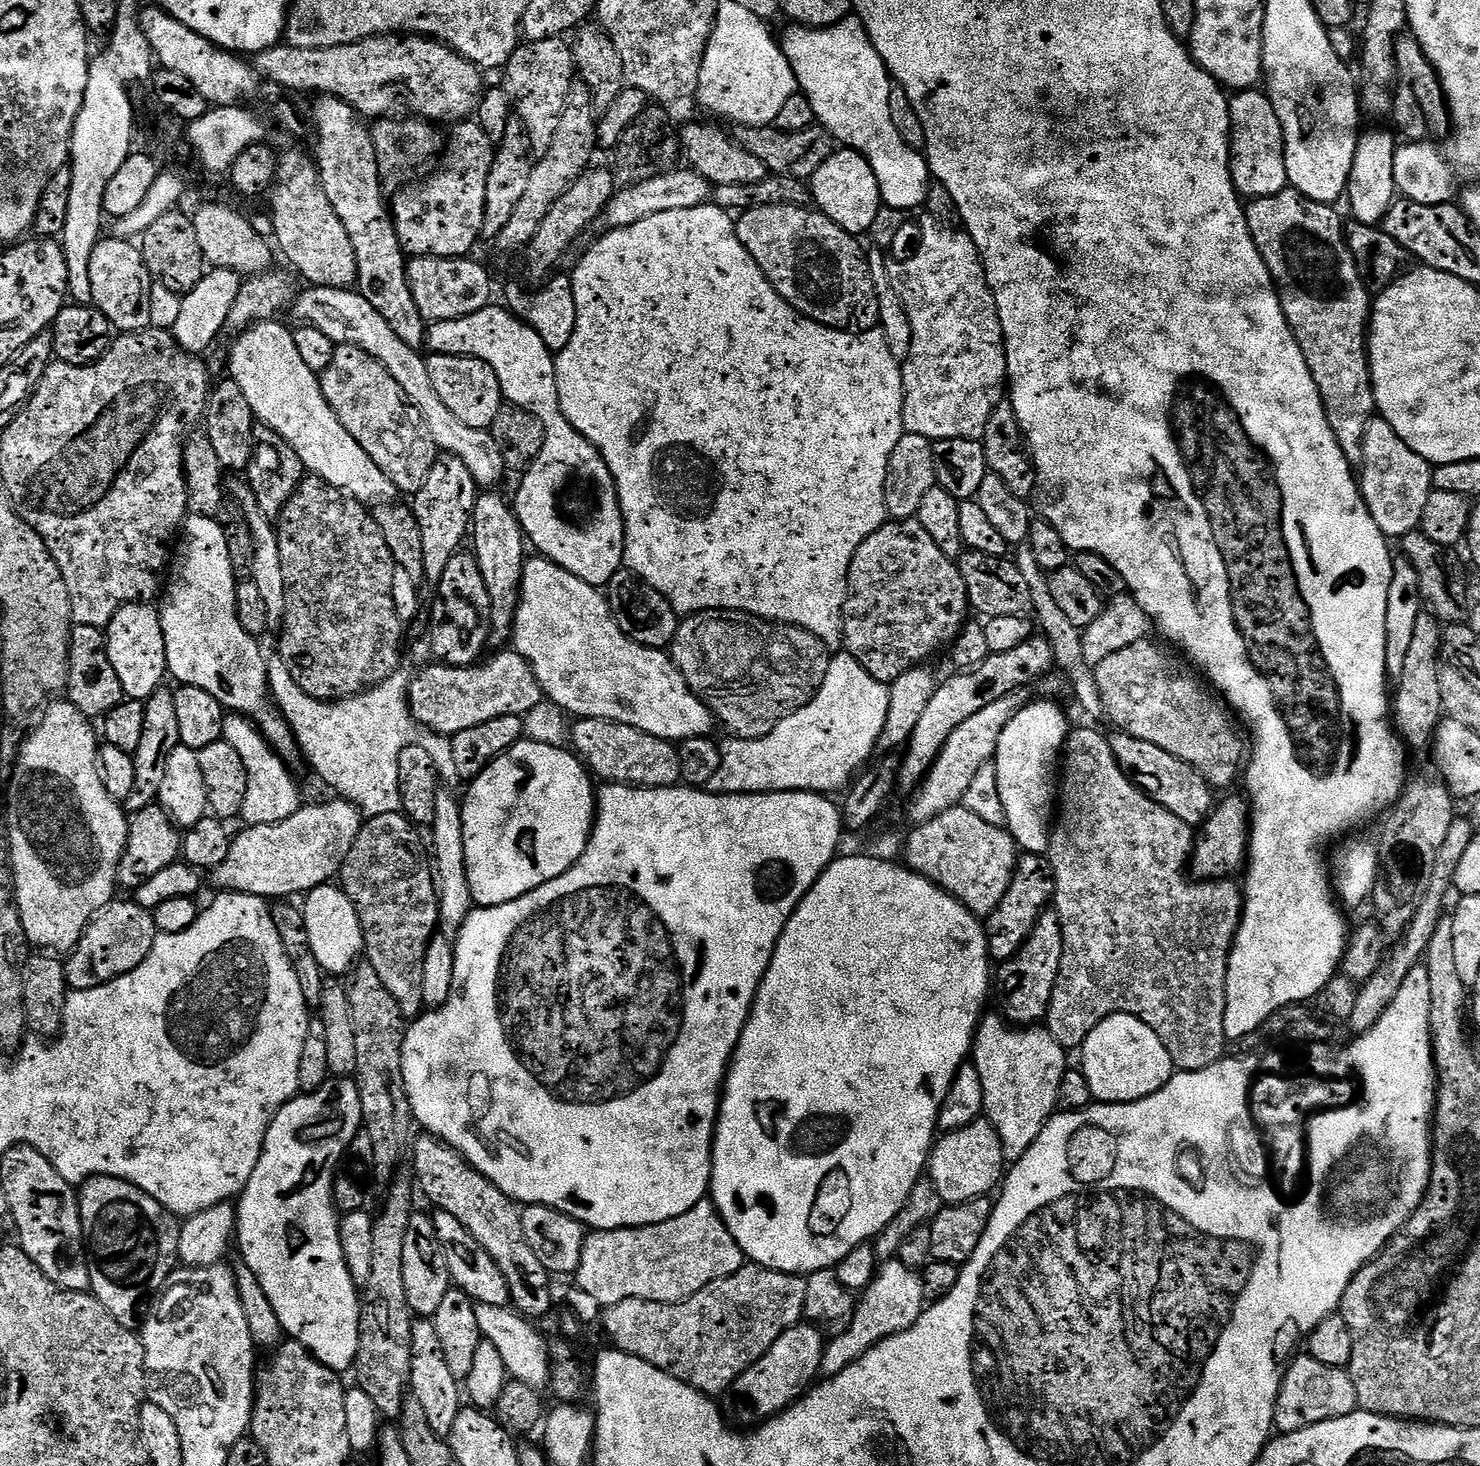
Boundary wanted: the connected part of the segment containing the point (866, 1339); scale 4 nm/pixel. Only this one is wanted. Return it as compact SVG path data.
M899 1258L883 1261L876 1269L876 1277L859 1297L854 1322L850 1322L841 1336L831 1337L825 1343L821 1373L825 1377L836 1376L876 1344L910 1330L910 1326L914 1326L924 1313L925 1307L923 1275L915 1268L907 1268Z

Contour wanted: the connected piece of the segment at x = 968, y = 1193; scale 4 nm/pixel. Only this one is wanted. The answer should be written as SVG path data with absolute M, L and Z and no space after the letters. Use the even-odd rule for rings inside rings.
M986 1118L970 1122L970 1126L962 1126L962 1130L943 1133L933 1143L926 1169L927 1179L931 1180L938 1190L945 1205L965 1204L980 1196L995 1193L1005 1175L1006 1161L1002 1138Z

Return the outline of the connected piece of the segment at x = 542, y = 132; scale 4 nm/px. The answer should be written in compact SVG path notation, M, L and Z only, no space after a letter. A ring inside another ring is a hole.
M554 36L521 43L504 65L502 75L504 92L515 98L515 115L519 116L522 126L526 126L533 157L544 156L546 150L550 150L550 142L554 142L558 118L562 118L564 107L568 105L570 98L570 86L574 79L571 43Z

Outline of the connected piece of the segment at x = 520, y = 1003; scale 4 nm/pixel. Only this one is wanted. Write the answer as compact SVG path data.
M605 783L605 784L604 784L604 785L603 785L603 787L604 787L604 789L603 789L603 788L602 788L602 787L601 787L601 788L600 788L600 789L599 789L599 792L598 792L598 795L597 795L597 798L596 798L596 818L595 818L595 821L594 821L594 823L593 823L593 825L592 825L592 836L591 836L591 838L589 838L589 840L588 840L588 845L587 845L587 846L586 846L586 850L585 850L585 851L584 851L584 853L583 853L583 854L582 854L582 858L578 858L578 862L577 862L577 863L576 863L576 864L575 864L575 866L574 866L574 867L572 867L572 868L571 868L571 869L570 869L570 870L566 870L566 871L565 871L565 872L563 872L563 874L561 874L561 875L560 875L560 876L559 876L559 877L558 877L558 878L554 878L554 879L553 879L553 880L551 880L551 881L550 881L550 882L546 882L546 883L545 883L545 884L543 884L543 885L542 885L542 886L538 886L538 887L537 887L537 888L535 888L535 889L534 889L534 890L530 890L530 891L529 891L529 892L528 892L528 893L526 893L526 894L525 894L525 895L524 895L524 896L523 896L523 897L522 897L522 898L518 898L518 899L517 899L517 900L515 900L515 901L514 901L514 902L506 902L506 903L505 903L505 904L503 904L503 905L502 905L502 906L494 906L494 907L493 907L493 908L482 908L482 907L479 907L479 906L476 906L476 907L473 907L473 910L472 910L472 912L471 912L471 914L470 914L470 915L468 915L468 917L467 917L467 918L466 918L466 922L465 922L465 923L464 923L464 925L463 925L463 926L461 926L461 927L460 927L460 930L459 930L459 933L458 933L458 935L457 935L457 936L456 936L456 937L455 937L455 940L454 940L454 945L455 945L455 947L456 947L456 957L455 957L455 958L454 958L454 986L453 986L453 987L452 987L452 989L451 989L451 990L450 990L450 998L449 998L449 999L448 999L448 1001L446 1001L446 1003L445 1003L445 1004L444 1004L444 1005L443 1005L443 1006L441 1006L441 1008L438 1008L438 1009L435 1009L435 1010L428 1010L428 1011L425 1011L425 1012L424 1012L424 1013L423 1013L423 1014L421 1014L421 1015L419 1015L419 1016L417 1016L417 1017L415 1017L415 1019L413 1019L413 1020L412 1020L412 1021L411 1021L411 1023L409 1023L409 1024L408 1024L408 1033L406 1033L406 1034L405 1034L405 1035L404 1035L404 1045L403 1045L403 1046L402 1046L402 1074L403 1074L403 1075L404 1075L404 1085L405 1085L405 1086L406 1086L406 1094L407 1094L407 1095L408 1095L408 1101L409 1101L409 1102L410 1102L410 1106L411 1106L411 1107L412 1107L412 1118L413 1118L413 1121L415 1121L415 1123L416 1123L416 1124L417 1124L417 1125L419 1125L419 1127L420 1127L420 1124L421 1124L421 1126L422 1126L422 1127L424 1127L424 1128L421 1128L421 1129L423 1129L423 1131L424 1131L424 1132L425 1132L425 1133L427 1133L427 1135L430 1135L430 1136L436 1136L436 1137L437 1137L437 1138L439 1138L439 1139L440 1139L440 1140L441 1140L441 1142L443 1142L443 1144L448 1144L448 1145L449 1145L449 1146L450 1146L450 1147L451 1147L451 1148L453 1148L453 1149L454 1149L454 1150L458 1150L458 1151L459 1151L459 1152L460 1152L460 1153L461 1153L461 1154L463 1154L463 1155L464 1155L464 1157L465 1157L465 1158L466 1158L466 1162L467 1162L467 1163L468 1163L468 1164L469 1164L469 1165L470 1165L470 1166L474 1166L474 1170L478 1170L478 1171L479 1171L479 1172L481 1172L481 1173L482 1173L482 1174L483 1174L483 1176L485 1176L485 1177L486 1177L486 1178L490 1178L490 1182L494 1182L494 1186L498 1186L498 1190L502 1190L502 1194L506 1194L506 1195L507 1195L507 1196L508 1196L508 1197L509 1197L509 1198L511 1198L511 1199L512 1199L512 1200L515 1200L515 1201L516 1201L516 1203L517 1203L517 1204L519 1204L519 1205L521 1205L521 1206L523 1206L523 1205L525 1205L525 1204L541 1204L541 1205L542 1205L542 1206L550 1206L550 1207L551 1207L551 1208L553 1208L553 1209L554 1209L554 1210L562 1210L562 1214L570 1214L570 1218L574 1218L574 1219L575 1219L575 1220L577 1220L577 1221L578 1221L578 1222L582 1222L582 1223L583 1223L583 1224L584 1224L584 1227L585 1227L585 1229L588 1229L588 1230L595 1230L595 1231L598 1231L598 1232L609 1232L609 1231L610 1231L610 1230L618 1230L618 1229L619 1229L619 1228L641 1228L641 1227L642 1227L642 1226L650 1226L650 1225L651 1225L651 1224L657 1224L657 1223L658 1223L658 1222L666 1222L666 1221L667 1221L667 1220L669 1220L669 1219L670 1219L670 1218L678 1218L678 1214L686 1214L686 1210L690 1210L690 1209L691 1209L691 1208L693 1208L693 1207L694 1207L694 1206L695 1206L695 1205L696 1205L696 1204L697 1204L697 1202L698 1202L698 1201L699 1201L699 1200L702 1200L702 1199L705 1199L705 1197L707 1197L707 1196L708 1196L708 1195L709 1195L709 1192L710 1192L710 1185L711 1185L711 1183L712 1183L712 1141L713 1141L713 1140L715 1140L715 1138L716 1138L716 1122L717 1122L717 1119L718 1119L718 1117L719 1117L719 1115L720 1115L720 1101L721 1101L721 1099L722 1099L722 1089L723 1089L723 1086L724 1086L724 1081L725 1081L725 1079L726 1079L726 1077L727 1077L727 1074L728 1074L728 1066L729 1066L729 1063L730 1063L730 1061L731 1061L731 1059L732 1059L732 1052L733 1052L733 1050L735 1050L735 1048L736 1048L736 1043L738 1043L738 1042L739 1042L739 1040L740 1040L740 1035L741 1035L741 1034L742 1034L742 1030L743 1030L743 1029L744 1029L744 1027L745 1027L745 1026L746 1026L746 1022L747 1022L747 1021L748 1021L748 1016L749 1016L749 1014L751 1014L751 1012L752 1012L752 1003L753 1003L753 1002L755 1002L755 1001L756 1001L756 995L757 995L757 994L758 994L758 990L759 990L759 989L760 989L760 983L761 983L761 982L762 982L762 978L763 978L763 977L764 977L764 975L765 975L765 974L766 974L766 970L767 970L767 969L768 969L768 967L769 967L769 966L770 966L770 962L771 962L771 961L772 961L772 959L773 959L773 958L774 958L774 950L775 950L775 949L776 949L776 947L777 947L777 946L778 946L778 938L782 938L782 930L783 930L783 929L784 929L784 927L785 927L785 926L786 926L786 922L790 922L790 918L791 918L791 917L792 917L792 915L793 915L793 914L794 914L794 910L795 910L795 909L796 909L796 908L797 908L797 906L798 906L798 905L799 905L799 904L800 904L800 903L801 903L801 902L802 902L802 898L803 898L803 897L804 897L804 896L805 896L805 895L806 895L806 894L807 894L807 892L808 892L808 891L810 891L810 889L812 889L812 887L813 887L813 886L814 886L814 882L818 882L818 878L819 878L819 877L820 877L820 876L821 876L821 874L822 874L822 873L823 873L823 872L824 872L824 871L826 871L826 870L827 870L827 869L828 869L828 867L830 867L830 865L831 865L831 864L832 864L832 861L833 861L833 860L835 860L835 859L837 859L837 856L838 856L838 853L839 853L839 852L840 852L840 851L841 851L841 849L840 849L840 850L839 850L839 848L840 848L840 832L841 832L841 833L842 833L842 812L841 812L841 809L840 809L840 808L839 808L839 807L838 807L838 804L837 804L837 801L836 801L836 804L835 804L835 802L834 802L834 801L832 801L832 800L835 800L835 799L832 799L832 798L829 798L829 797L828 797L828 796L827 796L827 795L824 795L824 794L821 794L821 793L818 793L818 792L755 792L755 793L754 793L754 794L726 794L726 795L725 795L725 796L720 796L720 795L719 795L719 794L718 794L718 793L716 793L716 792L710 792L710 791L707 791L707 790L701 790L701 789L698 789L698 788L690 788L690 787L687 787L687 786L677 786L677 787L674 787L674 788L637 788L637 787L635 787L635 786L633 786L633 785L631 785L631 784L610 784L610 783Z

